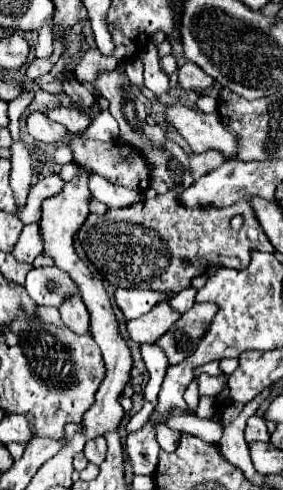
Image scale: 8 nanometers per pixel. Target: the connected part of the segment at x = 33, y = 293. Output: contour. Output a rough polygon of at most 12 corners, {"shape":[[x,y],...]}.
{"shape":[[38,267],[26,291],[38,305],[58,307],[74,281],[58,267]]}

